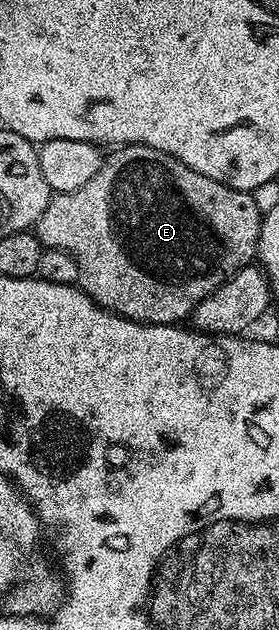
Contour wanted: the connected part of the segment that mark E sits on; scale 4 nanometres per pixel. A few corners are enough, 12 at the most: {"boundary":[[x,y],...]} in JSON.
{"boundary":[[127,144],[33,233],[102,310],[190,319],[252,265],[254,193]]}

